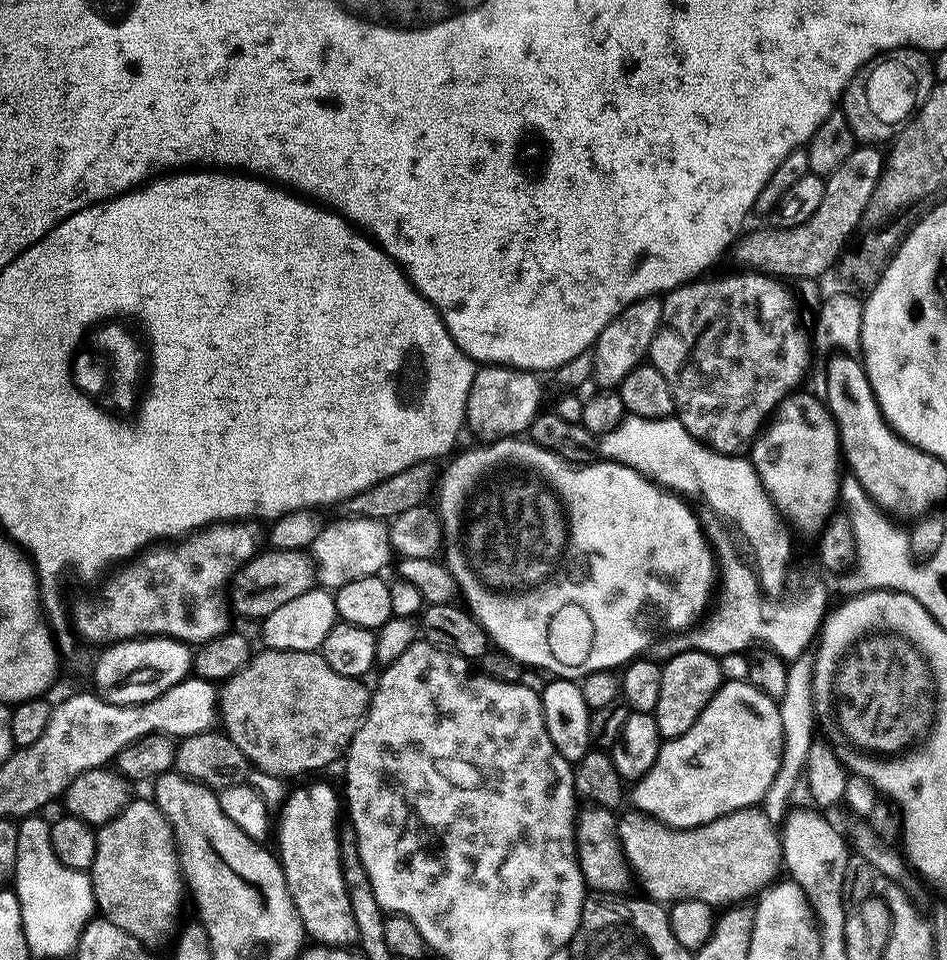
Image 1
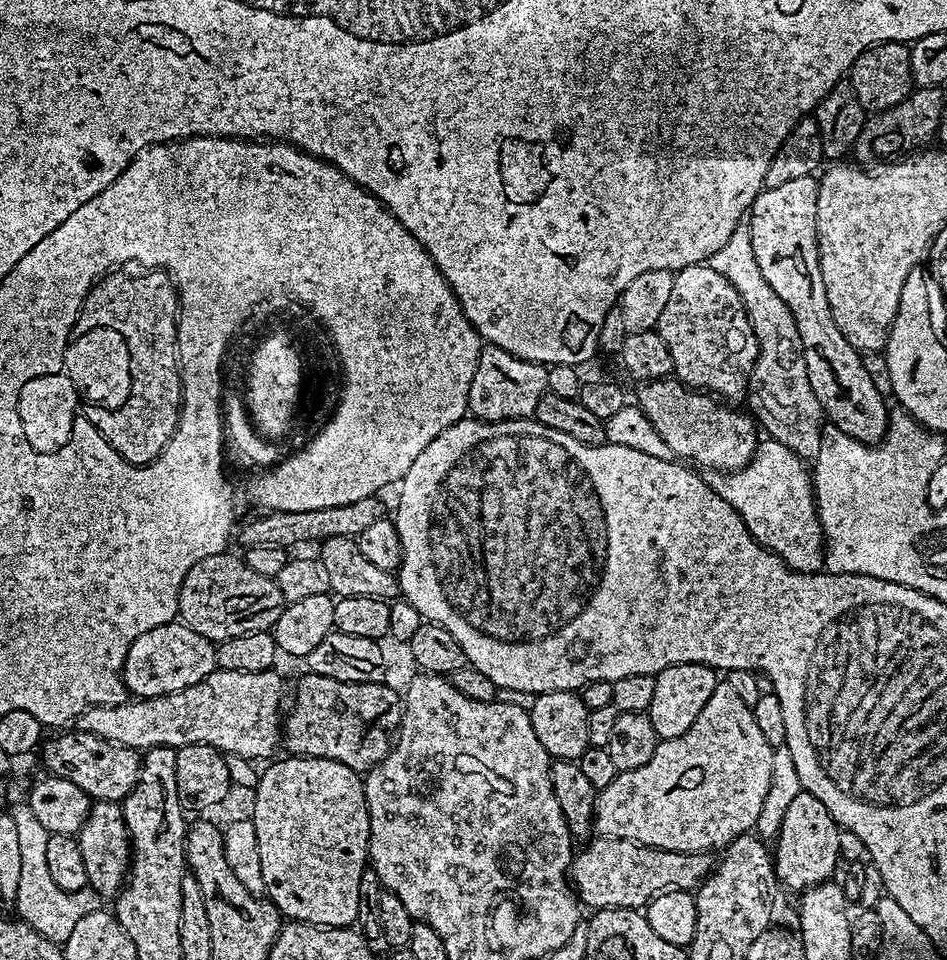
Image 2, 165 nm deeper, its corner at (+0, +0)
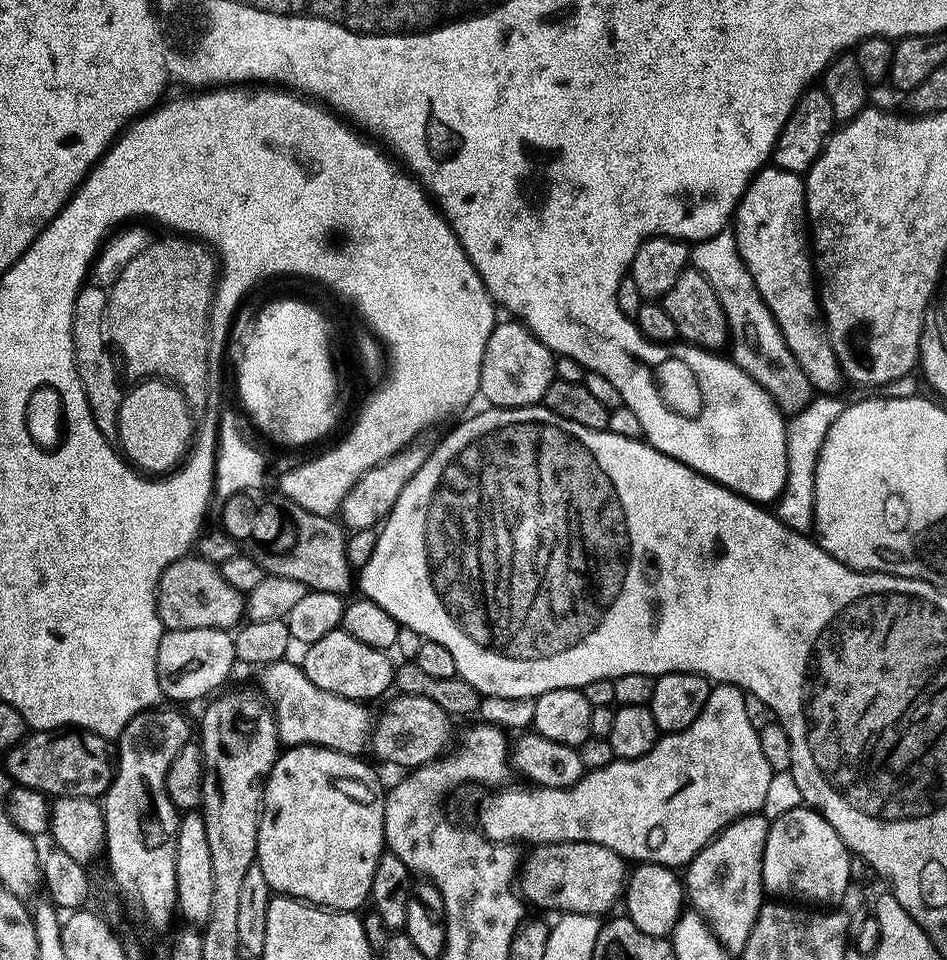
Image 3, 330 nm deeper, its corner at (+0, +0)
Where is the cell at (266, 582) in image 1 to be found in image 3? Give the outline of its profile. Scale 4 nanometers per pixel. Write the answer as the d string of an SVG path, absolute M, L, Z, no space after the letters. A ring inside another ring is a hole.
M199 554L181 556L160 575L156 587L156 609L165 629L223 628L232 630L245 619L246 596L226 582L219 567Z

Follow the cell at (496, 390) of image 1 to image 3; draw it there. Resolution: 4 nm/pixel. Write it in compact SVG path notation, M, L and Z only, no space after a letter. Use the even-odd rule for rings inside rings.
M515 318L504 319L497 323L490 334L486 342L486 354L482 354L479 395L485 396L487 403L494 408L530 408L539 405L556 375L556 356L525 324Z

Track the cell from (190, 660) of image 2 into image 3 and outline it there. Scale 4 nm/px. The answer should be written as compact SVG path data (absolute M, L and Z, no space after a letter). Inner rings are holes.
M174 628L165 631L158 646L158 682L165 697L172 702L203 701L211 697L217 690L225 687L223 684L227 682L232 667L237 667L237 664L232 636L223 628Z

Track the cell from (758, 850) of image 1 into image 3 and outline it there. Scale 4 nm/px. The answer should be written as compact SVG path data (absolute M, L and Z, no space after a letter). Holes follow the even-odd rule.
M562 842L542 844L529 852L532 853L525 860L523 857L518 872L518 888L529 905L556 907L560 914L577 912L603 917L621 899L626 876L623 871L620 873L622 857L614 850L594 842Z

